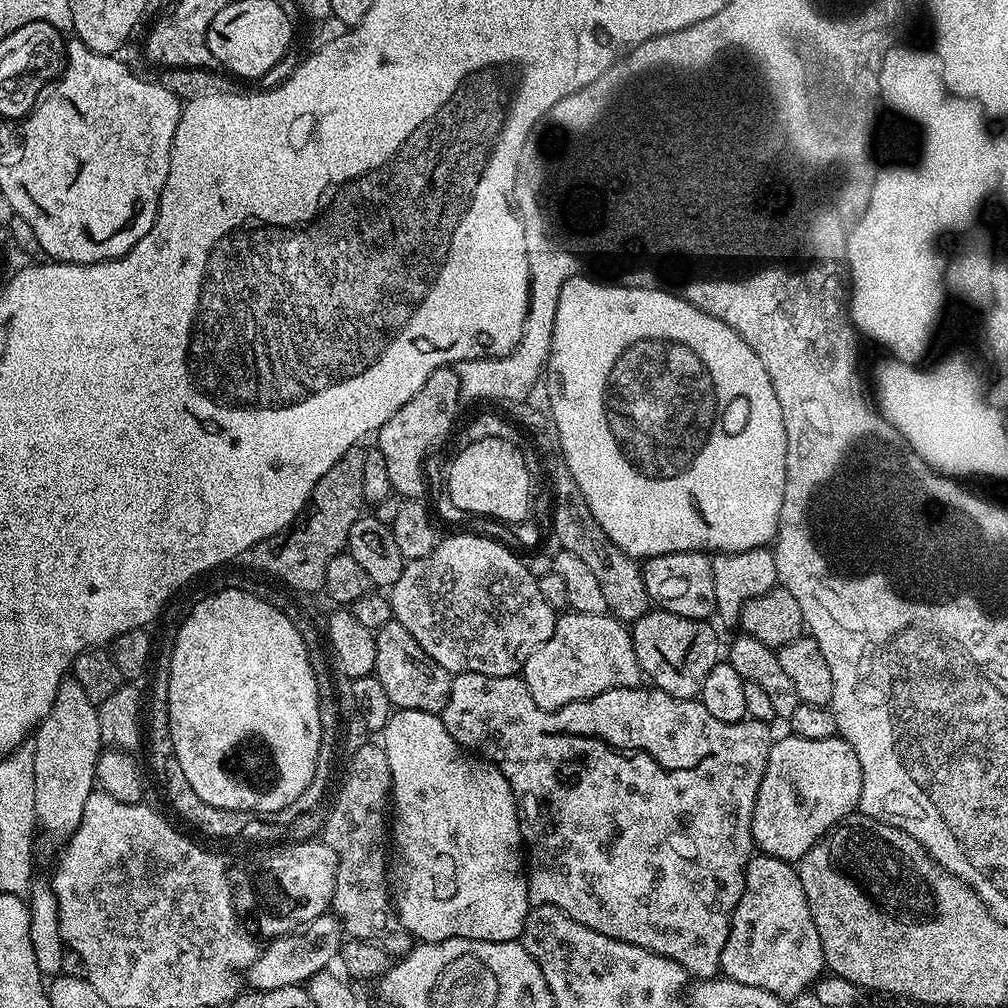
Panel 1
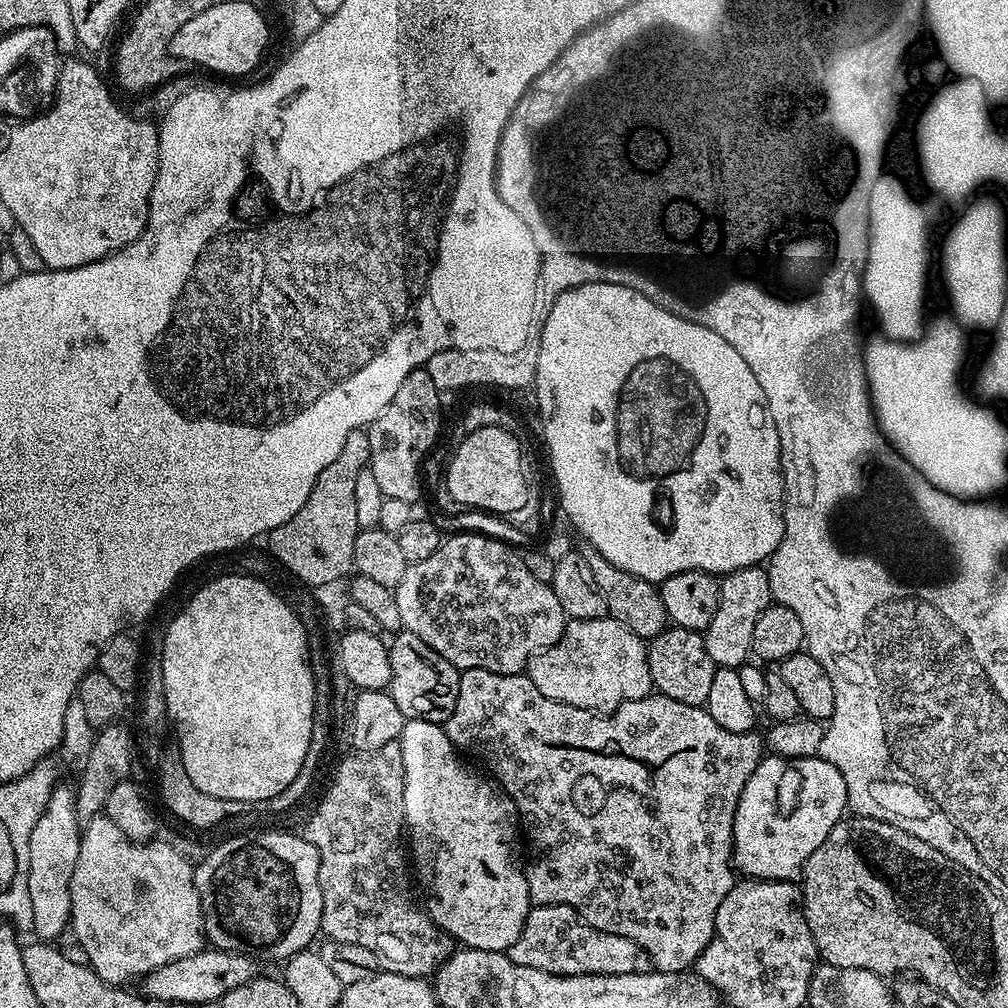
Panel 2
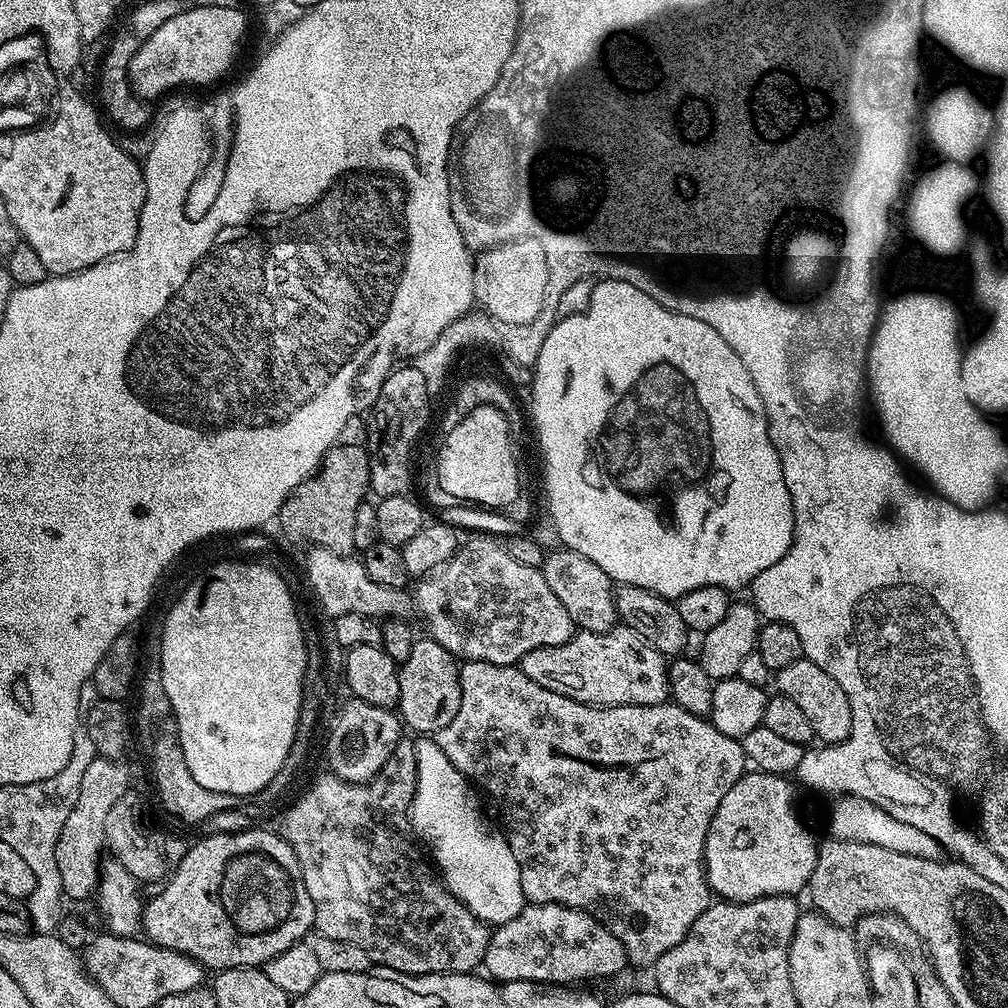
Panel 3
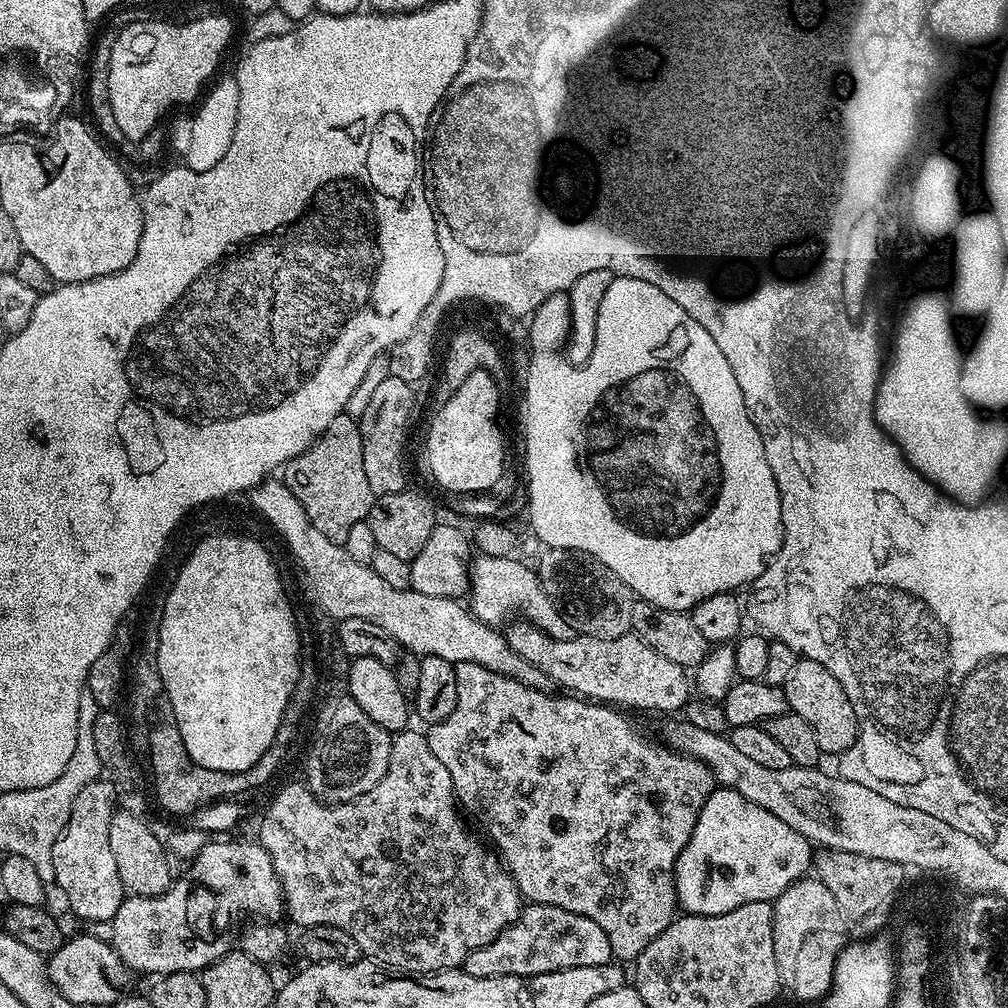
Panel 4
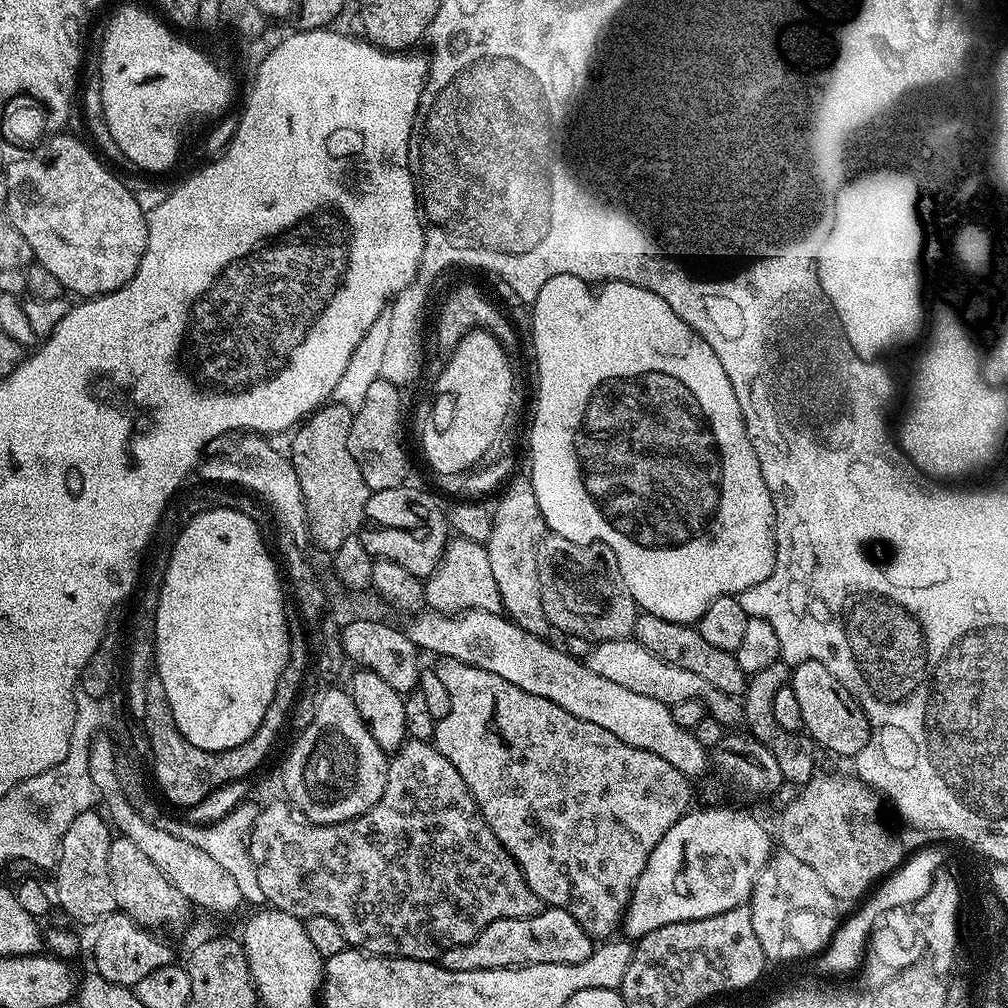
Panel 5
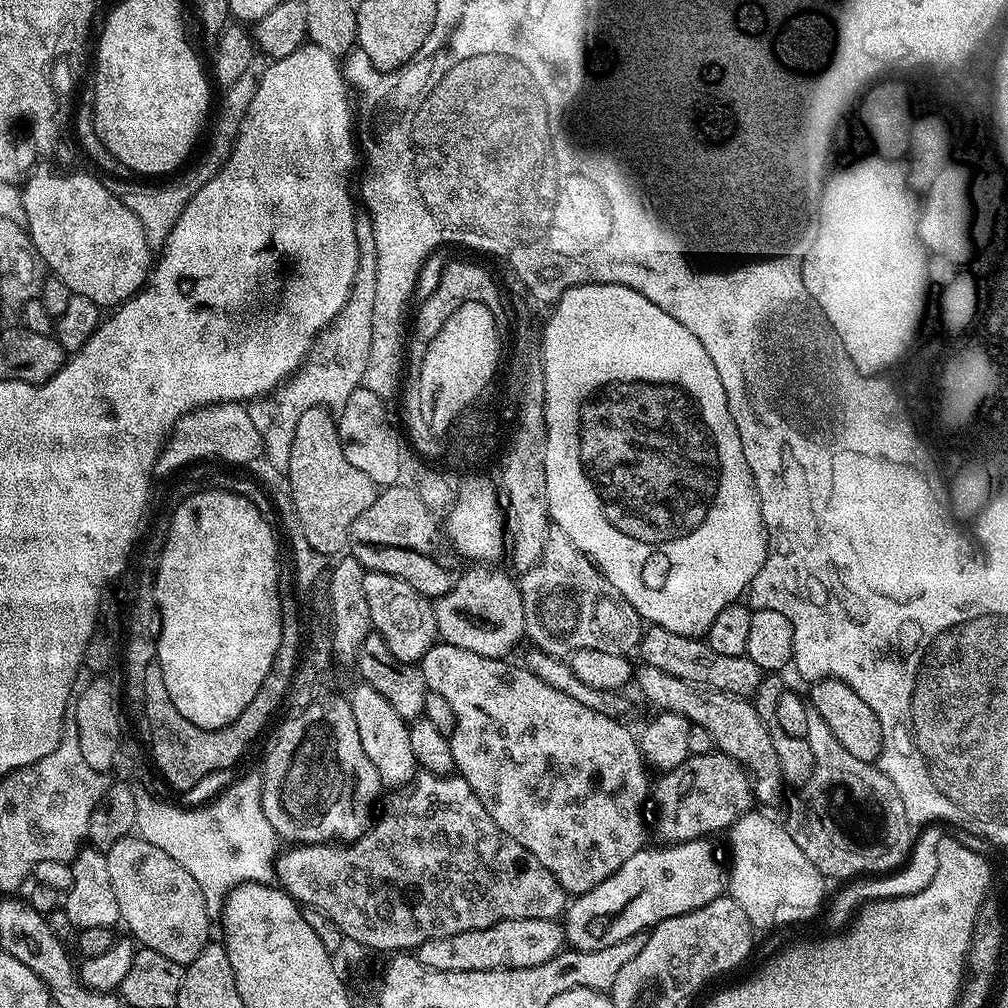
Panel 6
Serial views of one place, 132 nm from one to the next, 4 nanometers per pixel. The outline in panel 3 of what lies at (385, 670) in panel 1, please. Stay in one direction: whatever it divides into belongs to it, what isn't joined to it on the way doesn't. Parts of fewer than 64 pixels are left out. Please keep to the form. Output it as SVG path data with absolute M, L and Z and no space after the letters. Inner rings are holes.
M418 638L414 642L414 650L410 650L410 658L406 658L400 669L400 702L398 715L405 725L408 724L416 734L434 734L450 722L454 722L454 714L458 714L458 706L462 702L460 689L460 664L450 650L446 650L436 640Z

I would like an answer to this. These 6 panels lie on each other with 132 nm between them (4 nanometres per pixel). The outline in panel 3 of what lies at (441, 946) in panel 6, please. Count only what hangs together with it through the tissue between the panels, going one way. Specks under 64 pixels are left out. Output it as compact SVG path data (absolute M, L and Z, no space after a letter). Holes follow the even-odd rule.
M529 903L517 916L510 918L510 922L499 925L489 935L482 965L483 971L496 982L600 980L603 976L616 976L623 968L627 969L628 967L628 955L622 942L618 942L618 938L614 938L614 934L610 934L610 930L606 930L606 926L602 926L602 922L598 922L589 912L568 908L564 904L534 903Z

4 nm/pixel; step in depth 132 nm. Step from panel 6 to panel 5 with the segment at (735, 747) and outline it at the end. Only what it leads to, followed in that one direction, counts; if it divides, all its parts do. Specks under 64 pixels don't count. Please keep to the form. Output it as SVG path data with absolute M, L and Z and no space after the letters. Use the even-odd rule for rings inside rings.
M635 638L599 641L588 653L586 663L590 670L594 670L594 674L602 674L602 678L610 678L610 682L618 682L618 686L634 690L634 694L658 698L658 702L669 706L702 698L707 711L718 722L725 726L741 723L742 704L737 697L719 692L717 688L709 688L708 683L691 670L682 670L682 666L670 666L670 662L662 662L662 658L650 654L650 650L646 650Z

